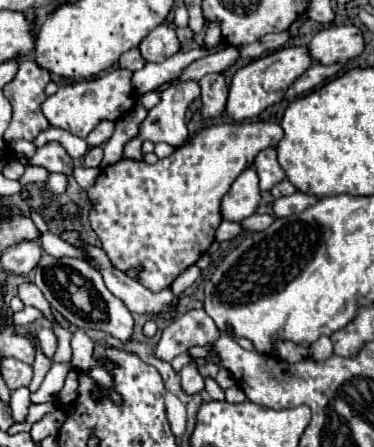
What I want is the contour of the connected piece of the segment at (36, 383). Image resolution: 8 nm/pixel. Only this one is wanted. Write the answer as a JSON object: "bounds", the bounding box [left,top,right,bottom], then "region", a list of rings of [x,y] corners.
{"bounds":[28,337,52,393],"region":[[[32,337],[32,341],[36,343],[36,359],[34,359],[34,363],[32,363],[32,369],[34,369],[34,377],[32,377],[32,383],[28,385],[28,389],[30,389],[30,393],[34,393],[38,387],[40,387],[40,383],[44,381],[44,377],[46,377],[46,373],[50,371],[50,367],[52,367],[52,359],[48,359],[42,351],[40,351],[40,345],[38,345],[38,339],[36,337]]]}

